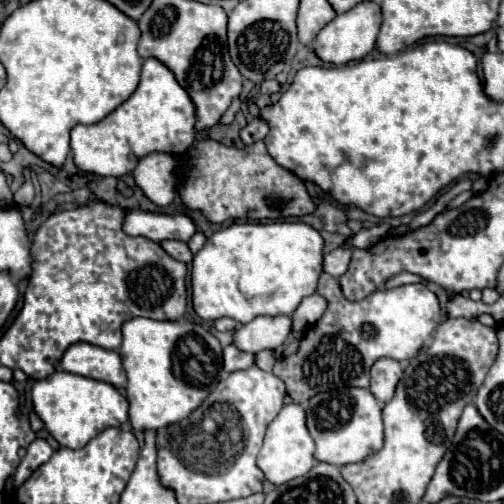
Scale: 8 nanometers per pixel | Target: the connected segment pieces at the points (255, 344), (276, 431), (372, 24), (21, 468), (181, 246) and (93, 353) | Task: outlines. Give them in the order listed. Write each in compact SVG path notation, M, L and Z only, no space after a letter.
M256 317L246 325L240 325L234 333L234 345L248 353L258 353L262 349L278 349L292 331L292 317Z
M288 403L268 425L264 445L258 453L258 467L264 471L266 479L274 485L282 485L290 479L306 475L314 467L314 439L306 429L306 413L298 403Z
M378 1L358 3L350 11L338 15L336 19L332 19L318 33L318 37L314 41L316 55L322 61L334 63L334 65L344 65L344 63L350 63L350 61L360 61L362 57L366 57L376 47L376 37L378 37L378 31L380 31L380 23L382 23L382 9L380 9Z
M36 439L30 443L30 447L26 449L24 459L20 461L16 475L14 475L14 489L18 489L42 463L46 463L52 457L52 447L44 441L44 439Z
M162 241L160 243L164 249L166 249L166 253L170 255L170 257L174 257L174 259L178 259L178 261L184 261L184 263L188 263L188 261L192 261L192 251L188 249L188 243L184 243L184 241Z
M74 343L64 353L60 365L64 371L74 375L106 381L118 389L126 387L126 373L116 351L108 351L90 343Z

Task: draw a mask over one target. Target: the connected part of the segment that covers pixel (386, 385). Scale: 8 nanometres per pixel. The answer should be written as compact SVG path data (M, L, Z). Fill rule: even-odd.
M380 359L374 363L370 375L372 375L370 391L378 401L388 403L394 397L396 385L402 377L402 365L394 359Z

